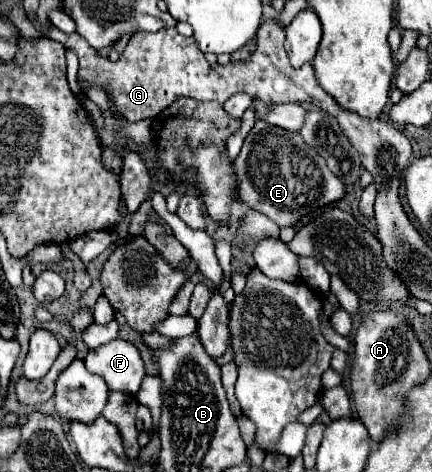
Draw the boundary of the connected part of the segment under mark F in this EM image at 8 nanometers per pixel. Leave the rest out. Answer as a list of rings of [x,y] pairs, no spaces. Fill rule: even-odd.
[[[112,340],[100,348],[88,350],[86,368],[106,380],[110,390],[136,394],[146,376],[144,360],[138,348],[126,340]]]

